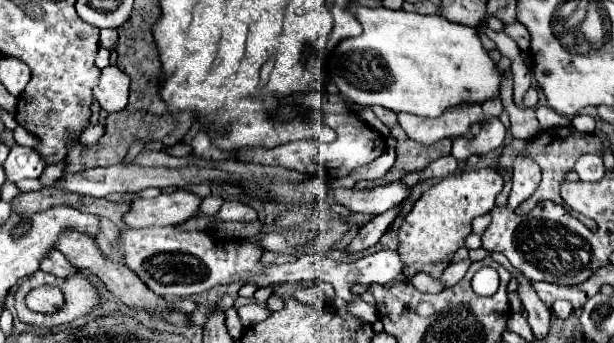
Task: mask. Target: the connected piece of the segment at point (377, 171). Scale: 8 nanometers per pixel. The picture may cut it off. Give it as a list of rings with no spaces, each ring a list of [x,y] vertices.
[[[388,147],[376,161],[372,161],[370,165],[364,165],[360,169],[356,169],[354,173],[350,173],[348,177],[344,179],[334,179],[330,181],[332,187],[354,187],[356,181],[360,179],[380,179],[386,175],[386,171],[394,165],[394,159],[396,159],[396,151],[392,147]]]

